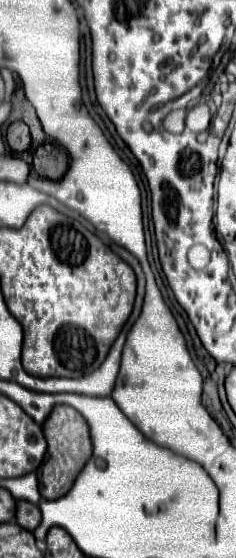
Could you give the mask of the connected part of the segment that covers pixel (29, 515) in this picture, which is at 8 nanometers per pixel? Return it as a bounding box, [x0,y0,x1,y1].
[16,501,40,531]

